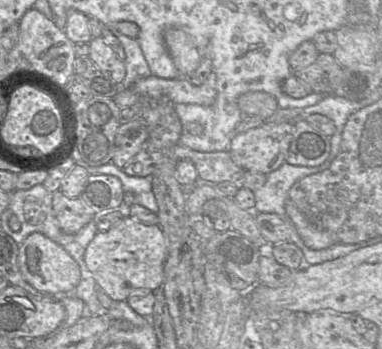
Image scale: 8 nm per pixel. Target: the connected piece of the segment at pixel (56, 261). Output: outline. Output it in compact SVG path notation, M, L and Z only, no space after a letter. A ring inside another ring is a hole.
M41 233L30 234L19 245L19 269L23 278L36 290L52 296L70 295L81 278L80 267L68 252Z

